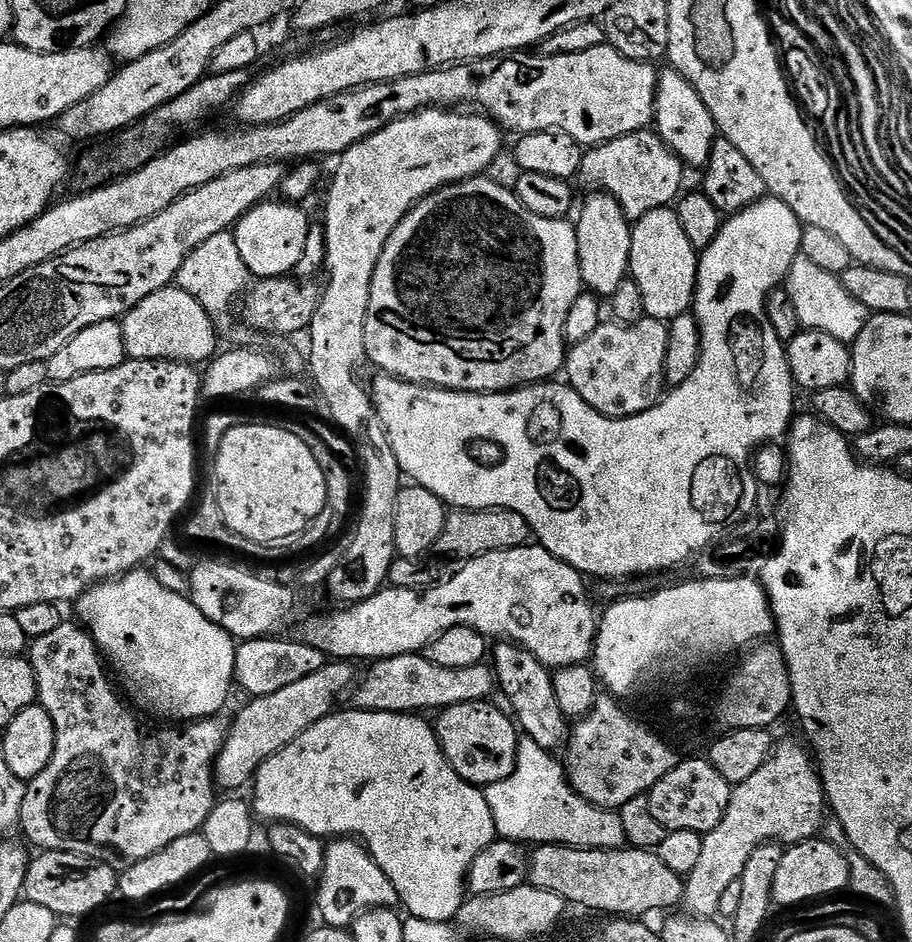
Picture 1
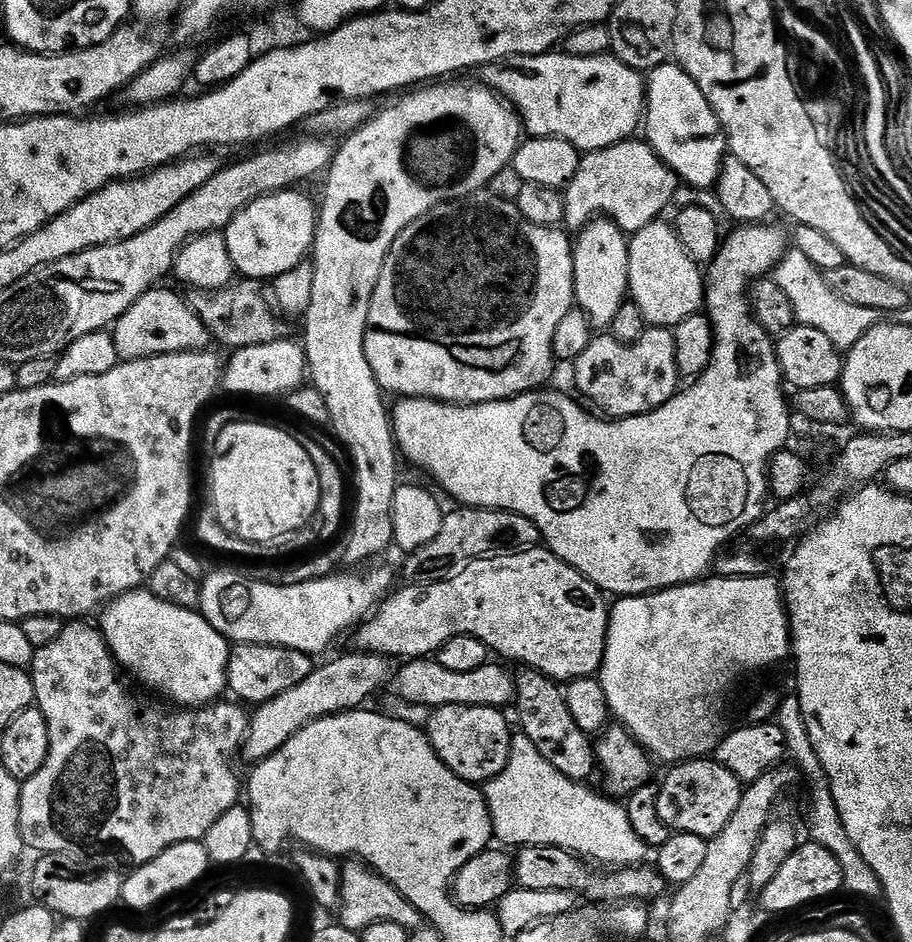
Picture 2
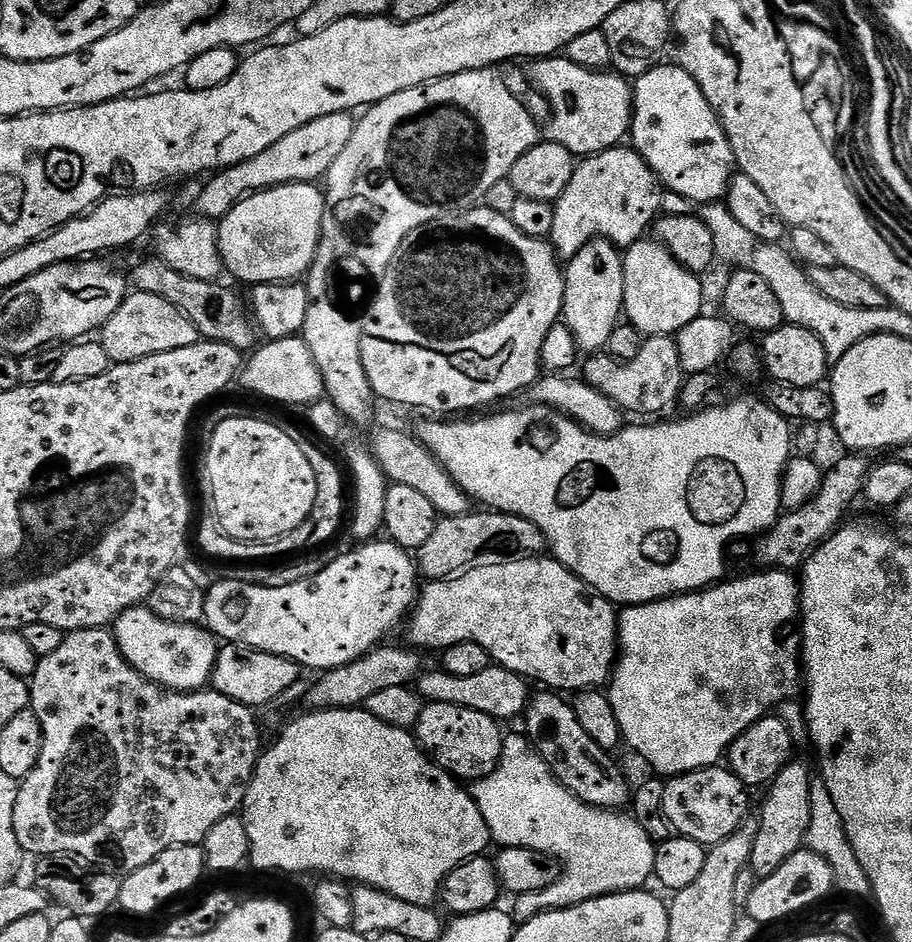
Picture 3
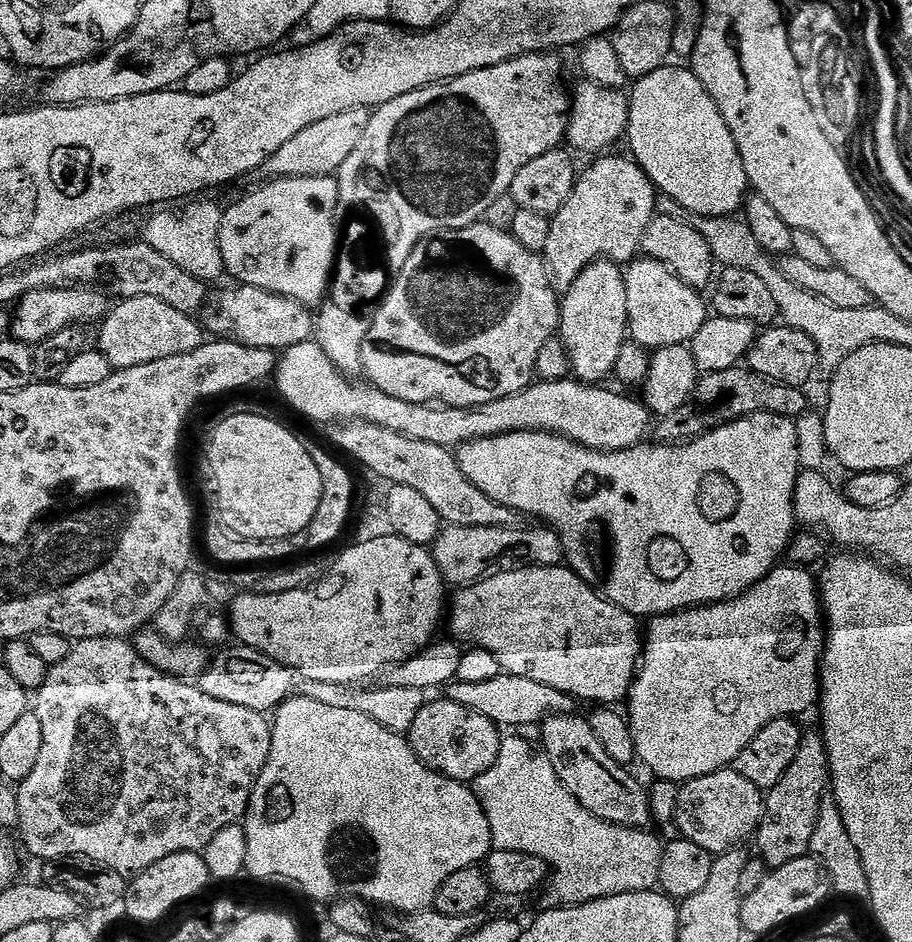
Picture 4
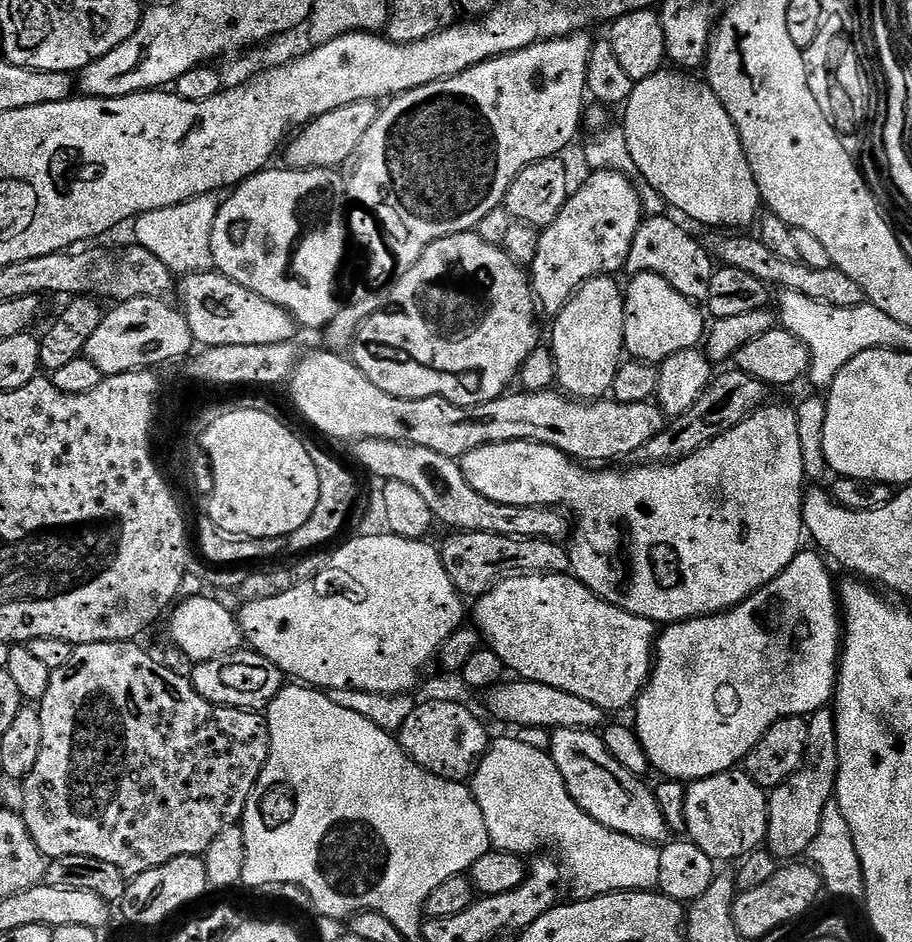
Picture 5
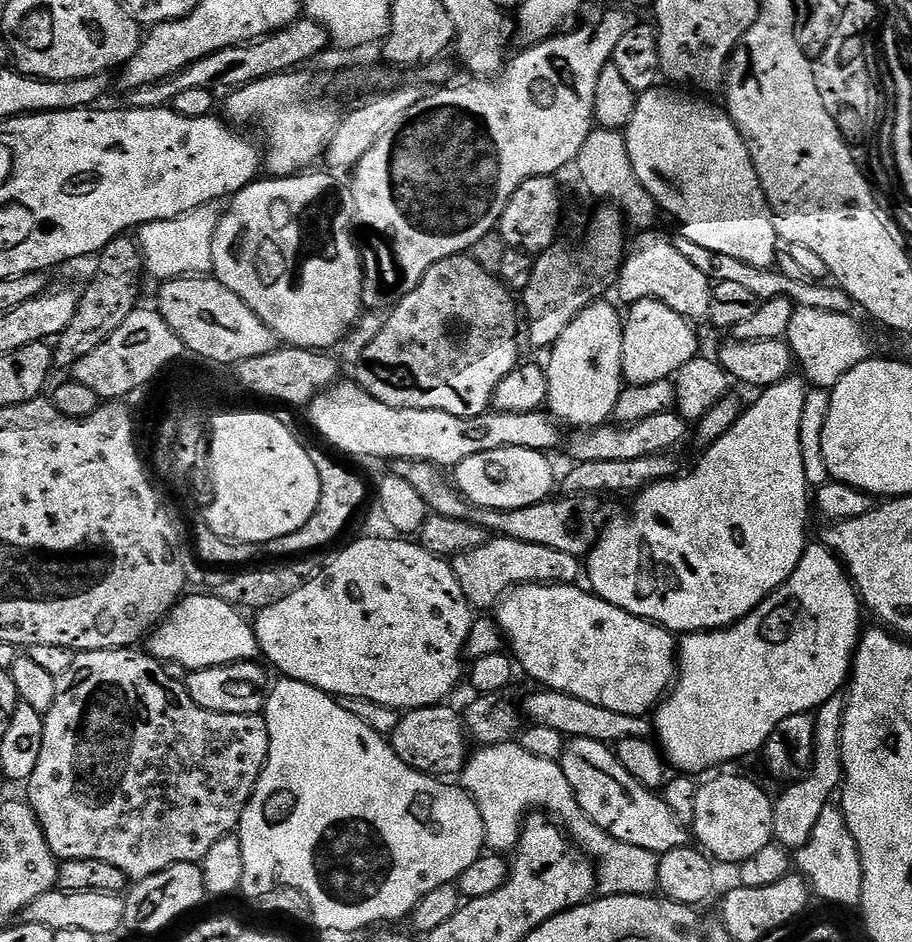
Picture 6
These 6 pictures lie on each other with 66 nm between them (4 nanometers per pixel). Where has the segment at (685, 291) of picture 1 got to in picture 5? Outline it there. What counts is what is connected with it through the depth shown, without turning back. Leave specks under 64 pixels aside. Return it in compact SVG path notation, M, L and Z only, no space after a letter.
M638 272L624 292L624 347L633 360L659 366L670 354L695 348L705 339L706 316L695 303L683 296L666 278L653 272Z

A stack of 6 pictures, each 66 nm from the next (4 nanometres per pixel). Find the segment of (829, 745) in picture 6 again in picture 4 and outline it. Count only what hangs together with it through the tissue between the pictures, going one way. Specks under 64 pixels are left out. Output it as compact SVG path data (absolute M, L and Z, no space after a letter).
M805 731L800 737L798 754L794 754L794 762L790 762L790 770L782 774L782 778L773 788L767 789L764 798L764 813L760 826L756 830L754 845L759 859L769 869L786 866L786 862L809 855L812 851L814 826L818 826L818 810L822 797L830 788L828 770L828 751L824 741L824 733Z

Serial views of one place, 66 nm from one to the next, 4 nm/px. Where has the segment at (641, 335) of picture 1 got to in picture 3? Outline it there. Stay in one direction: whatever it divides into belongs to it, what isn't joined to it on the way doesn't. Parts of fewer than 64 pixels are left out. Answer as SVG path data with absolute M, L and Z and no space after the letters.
M671 336L647 337L642 350L630 360L621 360L611 354L592 354L584 364L582 379L610 398L625 413L641 412L641 417L652 418L655 412L664 412L679 401L680 389L686 379L680 365L680 351Z

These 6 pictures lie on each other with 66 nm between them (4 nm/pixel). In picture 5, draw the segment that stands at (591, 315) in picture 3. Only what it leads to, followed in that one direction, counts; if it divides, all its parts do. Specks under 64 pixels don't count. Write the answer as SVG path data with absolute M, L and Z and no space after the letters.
M612 276L586 281L553 319L550 351L556 360L556 378L559 387L577 400L591 402L607 397L626 352L624 292L614 281Z

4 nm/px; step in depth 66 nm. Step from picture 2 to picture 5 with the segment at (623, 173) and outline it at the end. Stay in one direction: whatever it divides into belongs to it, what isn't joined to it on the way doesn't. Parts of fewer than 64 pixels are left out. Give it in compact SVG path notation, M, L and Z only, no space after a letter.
M593 171L589 176L577 192L575 189L569 195L558 218L539 233L530 283L539 307L549 314L562 311L576 290L595 276L623 273L634 234L638 234L642 211L637 185L618 172Z

